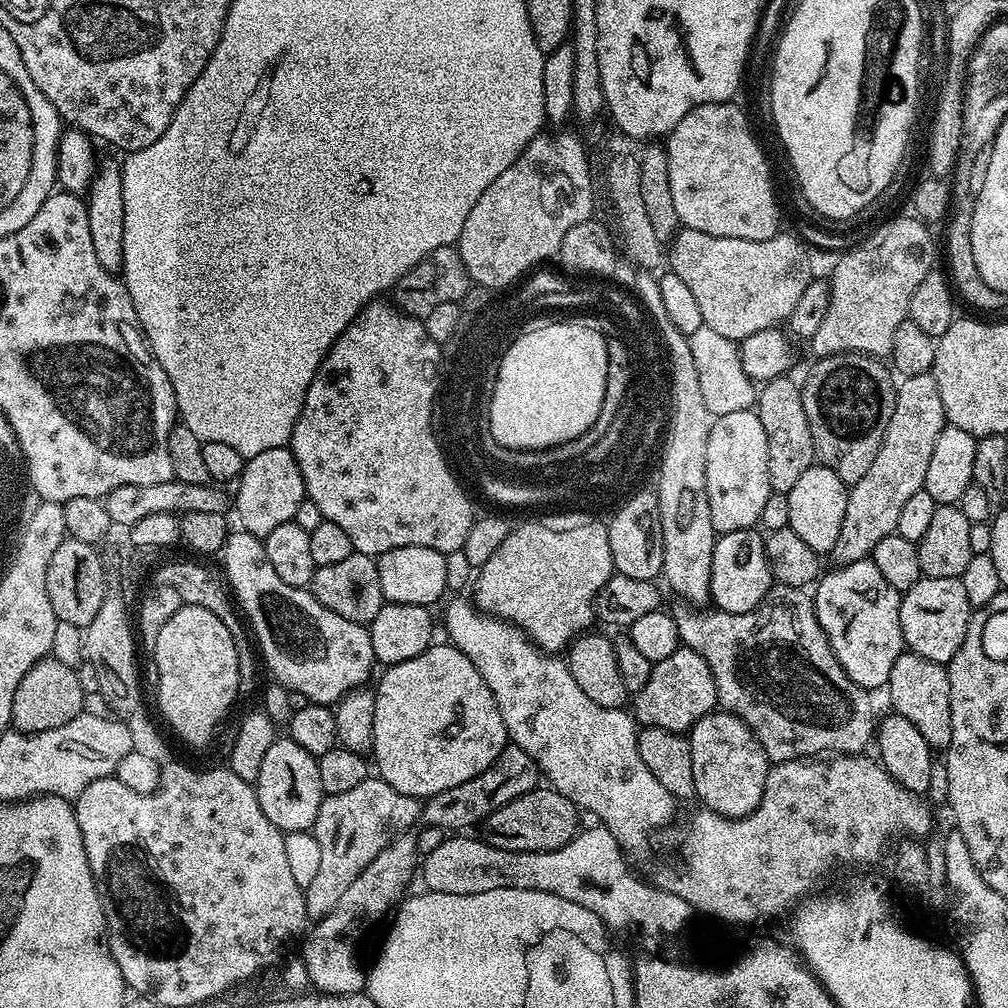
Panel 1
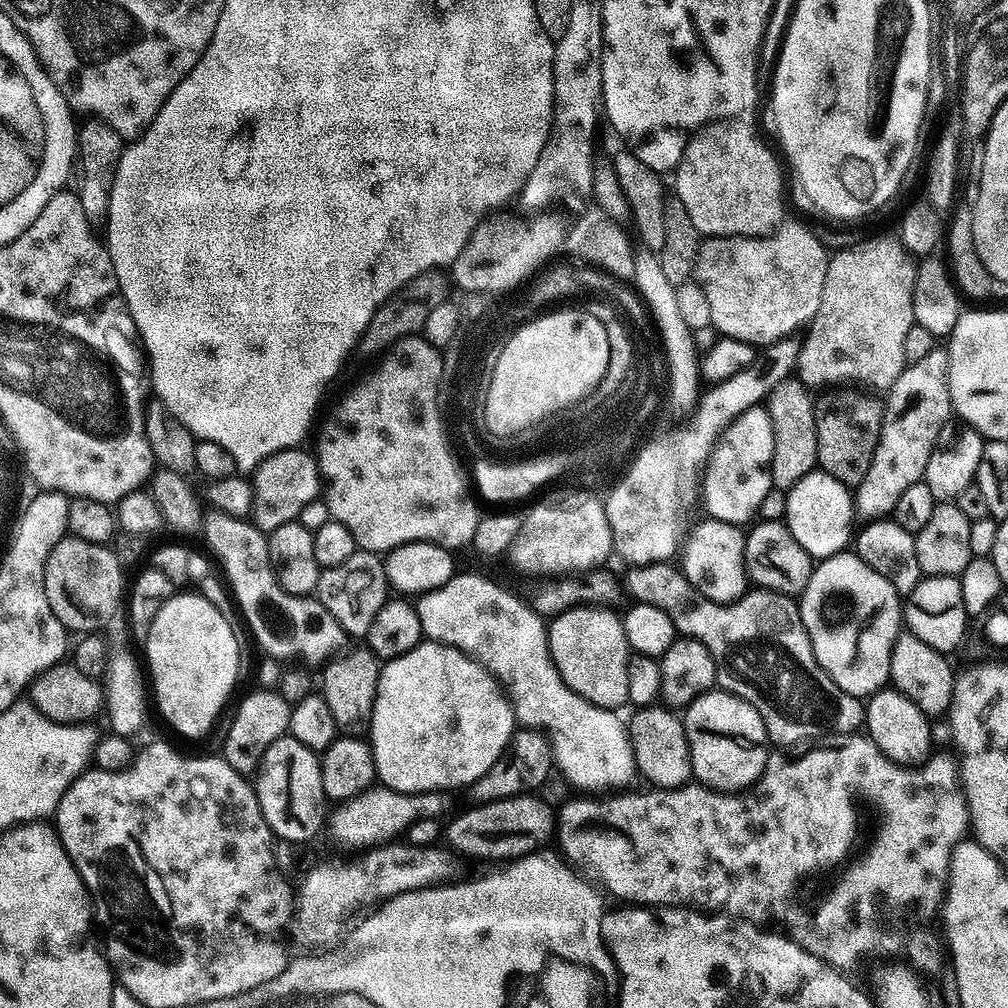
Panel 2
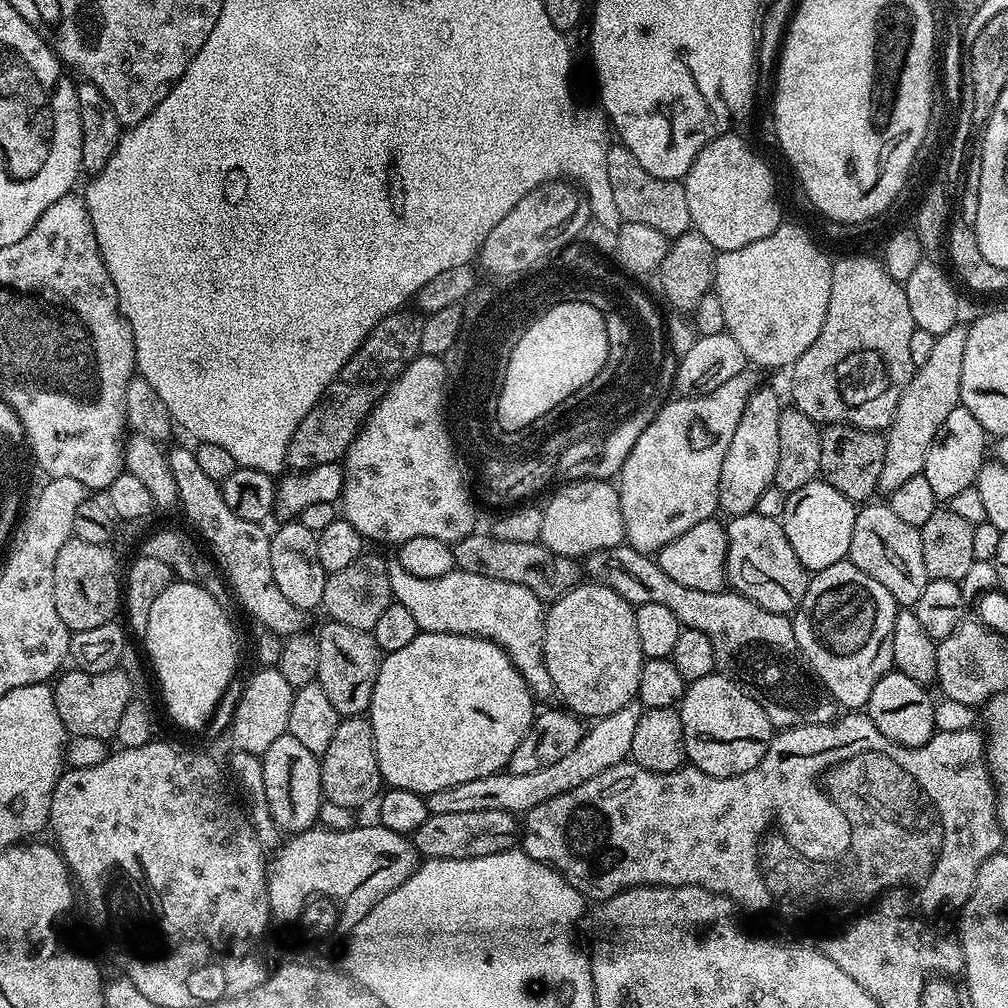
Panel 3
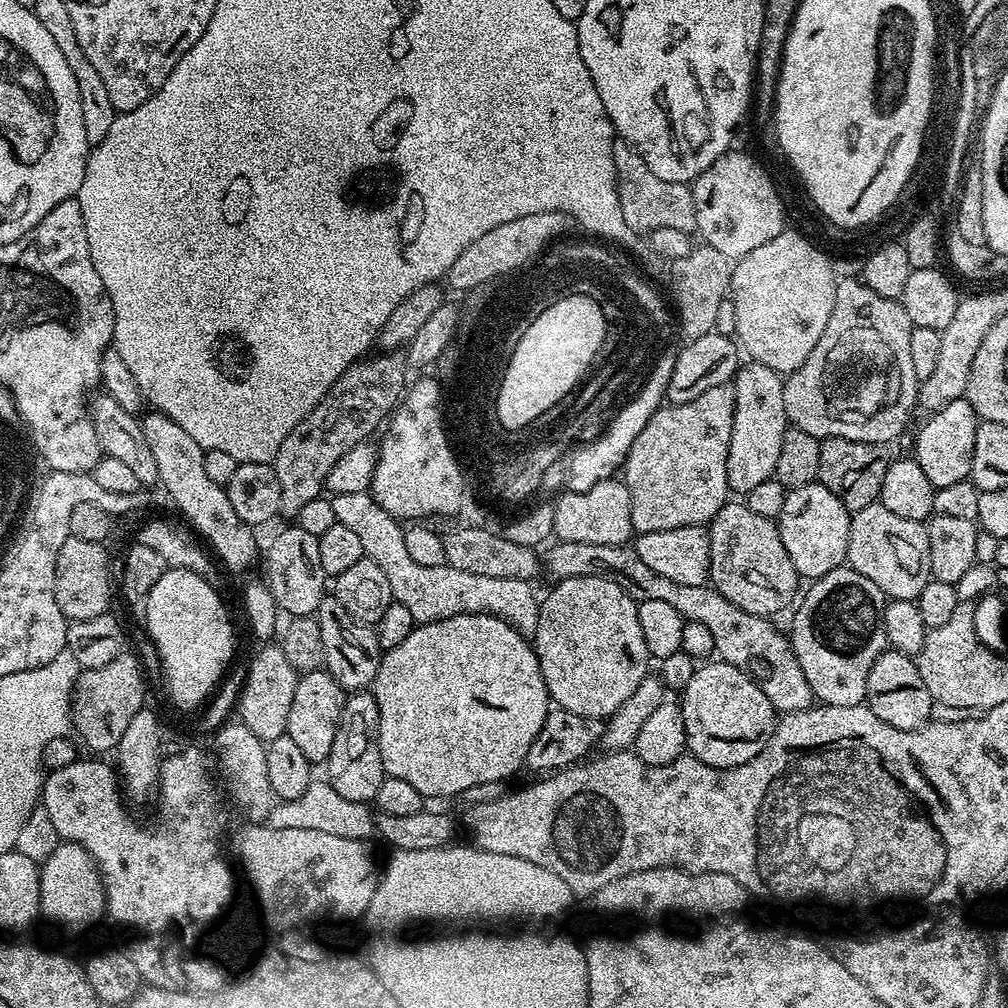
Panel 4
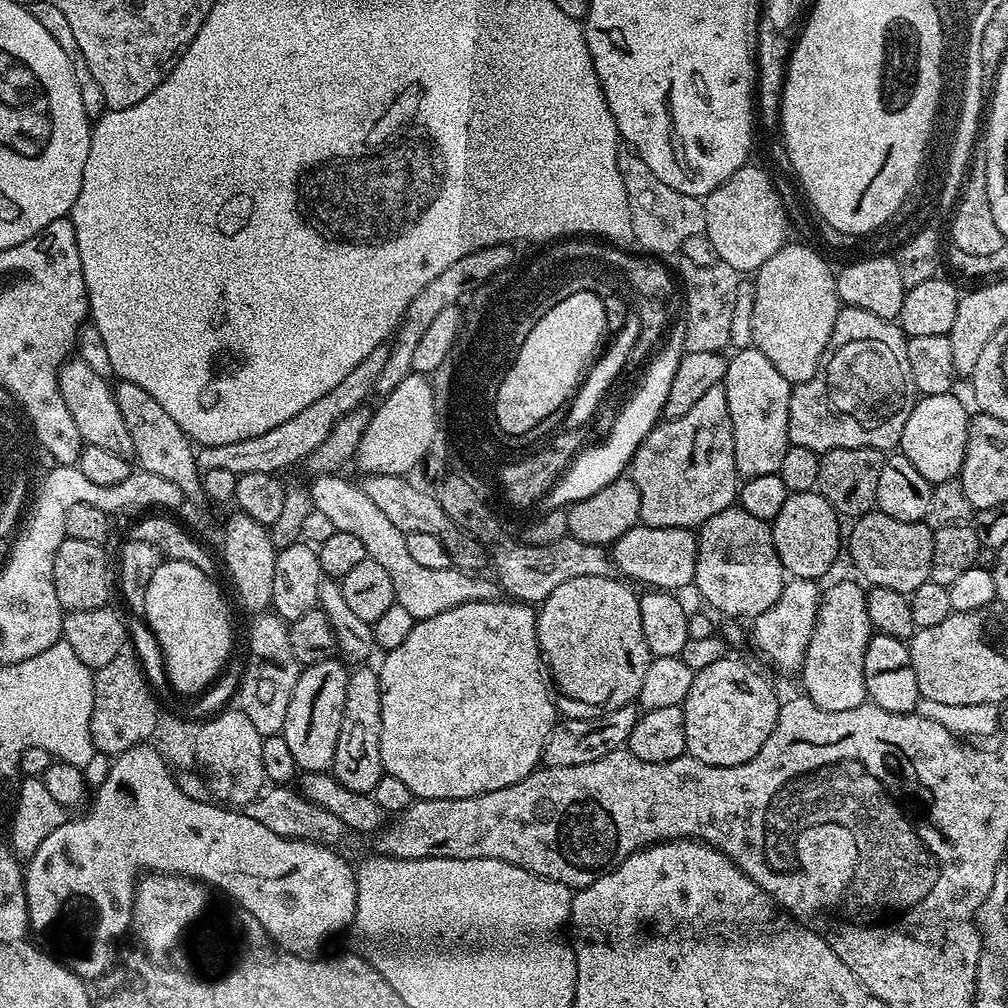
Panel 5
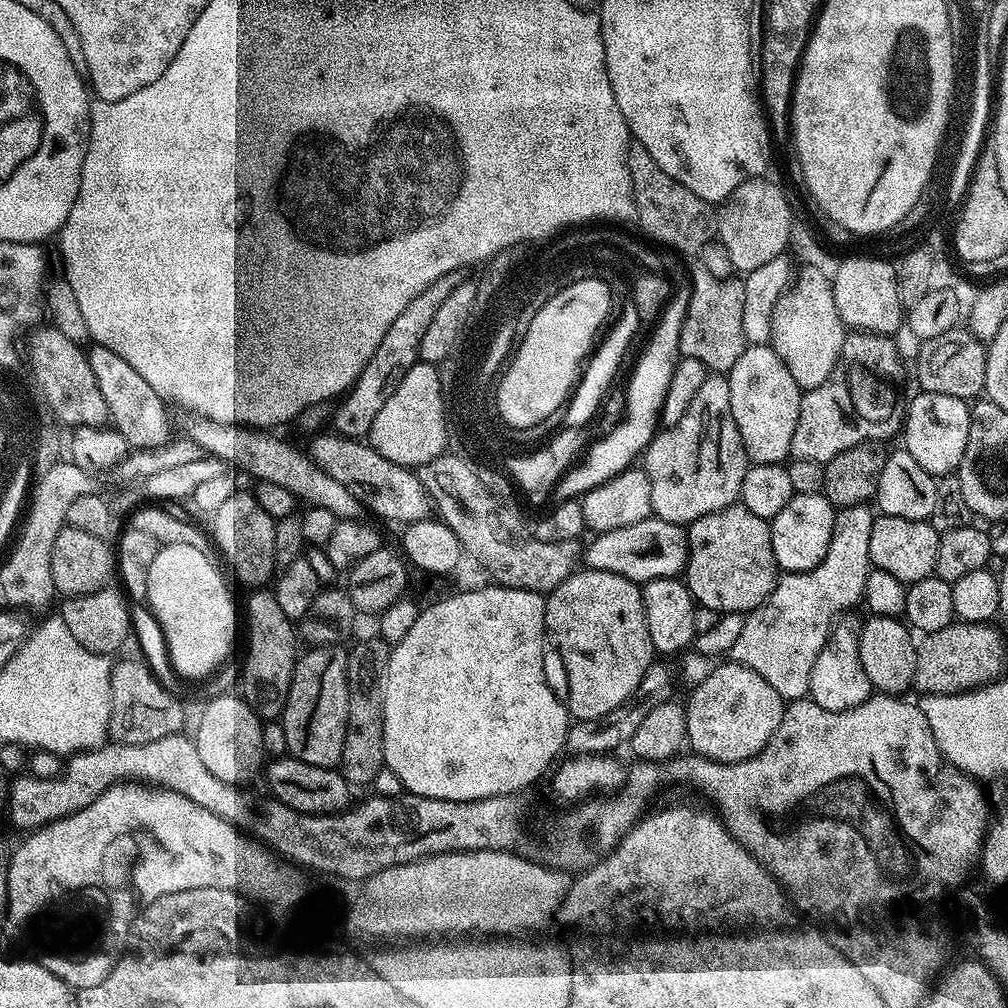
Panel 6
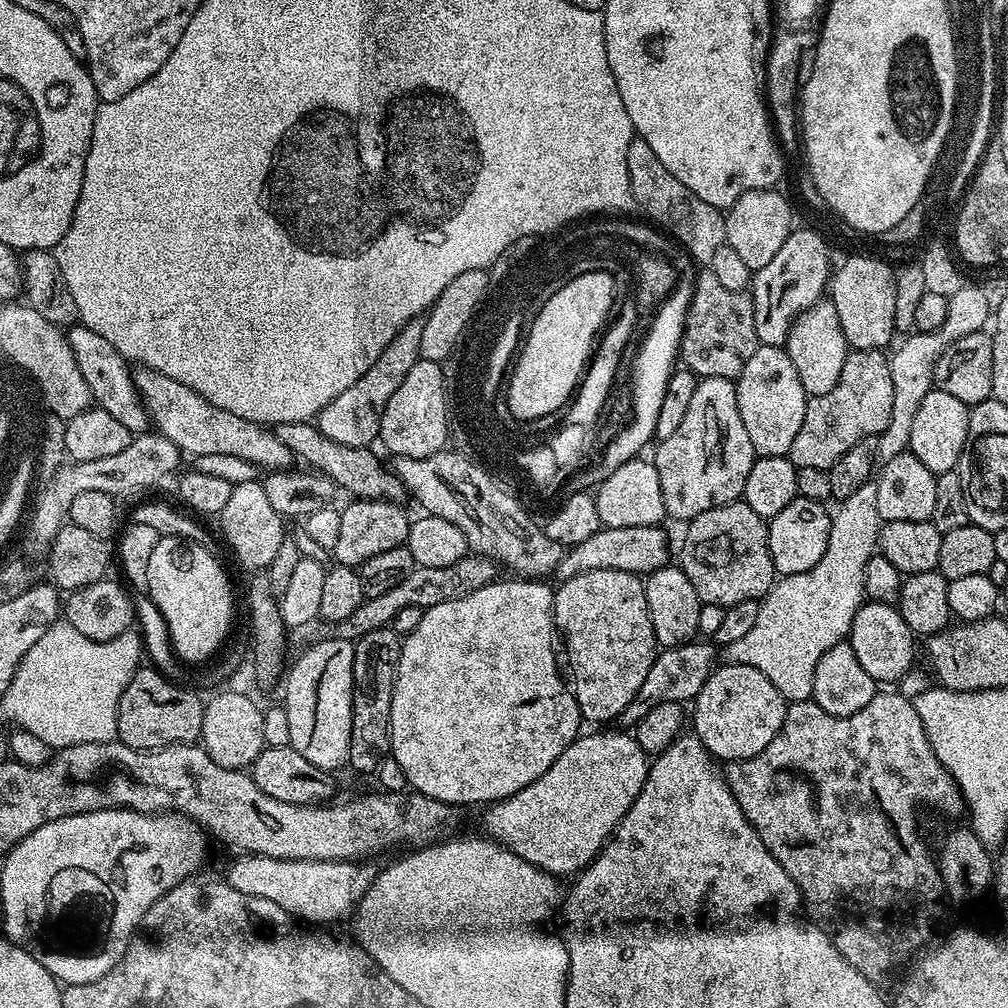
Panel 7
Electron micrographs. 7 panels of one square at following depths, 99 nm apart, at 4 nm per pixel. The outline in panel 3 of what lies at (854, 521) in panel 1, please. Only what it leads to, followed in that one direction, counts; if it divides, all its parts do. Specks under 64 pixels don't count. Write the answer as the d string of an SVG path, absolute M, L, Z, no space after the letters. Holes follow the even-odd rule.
M957 326L936 337L930 358L918 365L910 386L898 398L898 410L892 423L886 429L886 462L882 466L879 491L890 494L910 478L921 475L926 462L926 450L934 442L942 422L950 410L961 407L960 387L962 386L962 354L966 354L964 339L968 337L967 327Z

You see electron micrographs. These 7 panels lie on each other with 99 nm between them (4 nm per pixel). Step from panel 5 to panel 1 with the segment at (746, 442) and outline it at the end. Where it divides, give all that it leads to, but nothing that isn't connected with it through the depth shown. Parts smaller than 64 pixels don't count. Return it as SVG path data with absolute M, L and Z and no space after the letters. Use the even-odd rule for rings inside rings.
M744 409L715 417L710 438L706 442L706 498L710 502L710 518L717 533L723 534L753 527L759 521L762 509L766 507L766 498L770 498L772 494L766 430L762 430L758 414L754 410Z

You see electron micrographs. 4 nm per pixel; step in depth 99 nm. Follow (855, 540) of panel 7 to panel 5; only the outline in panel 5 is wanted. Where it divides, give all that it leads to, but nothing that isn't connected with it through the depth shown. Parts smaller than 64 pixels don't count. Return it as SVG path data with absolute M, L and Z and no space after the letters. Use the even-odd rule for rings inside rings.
M789 579L785 583L778 602L774 602L770 610L758 614L751 621L753 646L778 671L799 673L803 669L804 651L810 642L810 634L814 630L821 595L822 588L817 581Z

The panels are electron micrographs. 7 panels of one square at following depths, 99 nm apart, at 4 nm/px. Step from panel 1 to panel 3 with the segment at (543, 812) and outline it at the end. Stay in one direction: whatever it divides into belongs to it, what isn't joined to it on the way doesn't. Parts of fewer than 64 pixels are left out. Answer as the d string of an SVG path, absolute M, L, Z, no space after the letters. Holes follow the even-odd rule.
M473 810L467 814L430 814L422 826L412 833L410 839L416 851L421 857L430 860L441 860L442 858L482 858L486 854L498 854L499 852L511 852L517 847L516 839L521 839L522 824L511 812L502 810Z

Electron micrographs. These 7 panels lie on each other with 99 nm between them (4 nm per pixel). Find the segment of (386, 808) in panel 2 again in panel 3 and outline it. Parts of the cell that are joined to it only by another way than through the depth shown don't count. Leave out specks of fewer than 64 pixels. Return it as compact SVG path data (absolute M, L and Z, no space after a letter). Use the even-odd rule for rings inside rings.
M627 715L602 716L595 721L592 729L585 731L580 745L566 758L554 762L548 768L533 770L531 774L514 774L507 770L486 774L486 778L474 778L470 782L458 782L446 790L427 793L428 811L431 814L467 814L473 810L502 810L513 814L527 814L538 806L558 798L558 794L583 789L602 770L625 763L632 750L632 724Z

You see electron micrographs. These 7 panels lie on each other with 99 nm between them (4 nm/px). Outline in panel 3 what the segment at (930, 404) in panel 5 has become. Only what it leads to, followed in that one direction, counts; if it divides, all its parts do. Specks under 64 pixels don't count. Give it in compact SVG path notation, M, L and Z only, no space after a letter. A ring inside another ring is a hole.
M963 406L950 410L946 422L942 422L942 430L934 438L930 450L926 450L923 476L934 490L937 501L946 502L954 498L961 490L973 487L978 478L978 470L986 463L986 433L984 427Z

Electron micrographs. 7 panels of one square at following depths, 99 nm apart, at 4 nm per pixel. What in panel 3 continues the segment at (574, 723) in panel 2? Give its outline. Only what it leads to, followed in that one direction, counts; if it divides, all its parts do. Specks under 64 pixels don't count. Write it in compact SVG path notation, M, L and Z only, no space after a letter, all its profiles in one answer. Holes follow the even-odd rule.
M453 570L438 578L421 580L405 575L395 589L395 599L410 614L422 632L449 632L463 636L482 636L493 640L511 658L513 666L522 674L533 697L552 696L552 679L544 665L545 601L538 599L526 586L515 585L486 574Z

